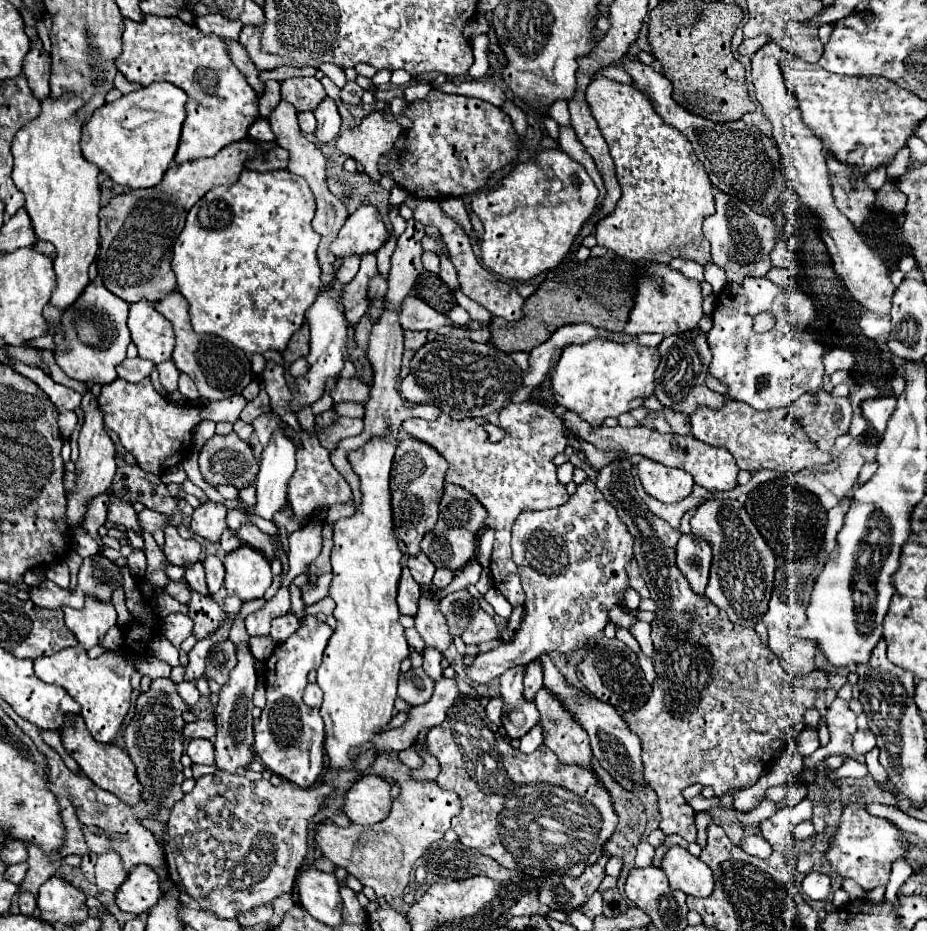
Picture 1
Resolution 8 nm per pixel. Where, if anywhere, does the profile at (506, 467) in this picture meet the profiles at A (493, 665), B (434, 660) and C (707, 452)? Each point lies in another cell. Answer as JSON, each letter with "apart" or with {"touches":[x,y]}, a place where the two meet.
{"A":{"touches":[511,539]},"B":"apart","C":{"touches":[561,423]}}

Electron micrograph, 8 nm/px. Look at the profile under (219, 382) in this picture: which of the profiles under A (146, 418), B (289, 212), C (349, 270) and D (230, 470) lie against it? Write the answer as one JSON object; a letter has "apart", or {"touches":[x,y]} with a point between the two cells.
{"A":{"touches":[222,398]},"B":{"touches":[207,333]},"C":"apart","D":"apart"}

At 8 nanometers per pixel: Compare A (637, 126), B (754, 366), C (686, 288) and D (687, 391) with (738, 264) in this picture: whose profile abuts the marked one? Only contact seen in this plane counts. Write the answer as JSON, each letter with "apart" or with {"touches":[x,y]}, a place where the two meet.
{"A":{"touches":[702,222]},"B":{"touches":[746,277]},"C":"apart","D":"apart"}

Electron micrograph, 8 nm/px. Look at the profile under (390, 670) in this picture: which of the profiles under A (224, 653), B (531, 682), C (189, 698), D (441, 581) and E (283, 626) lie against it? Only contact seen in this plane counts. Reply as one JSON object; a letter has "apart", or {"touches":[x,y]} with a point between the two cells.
{"A":"apart","B":"apart","C":"apart","D":"apart","E":"apart"}

